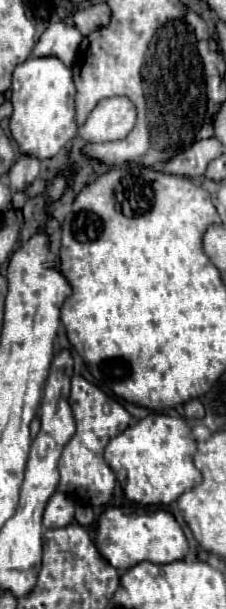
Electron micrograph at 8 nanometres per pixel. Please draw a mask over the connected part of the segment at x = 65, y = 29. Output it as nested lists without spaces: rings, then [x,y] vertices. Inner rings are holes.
[[[56,22],[50,24],[44,34],[40,36],[36,48],[34,48],[34,56],[58,56],[62,58],[62,62],[66,62],[66,66],[72,66],[78,46],[82,42],[82,32],[68,22]]]

